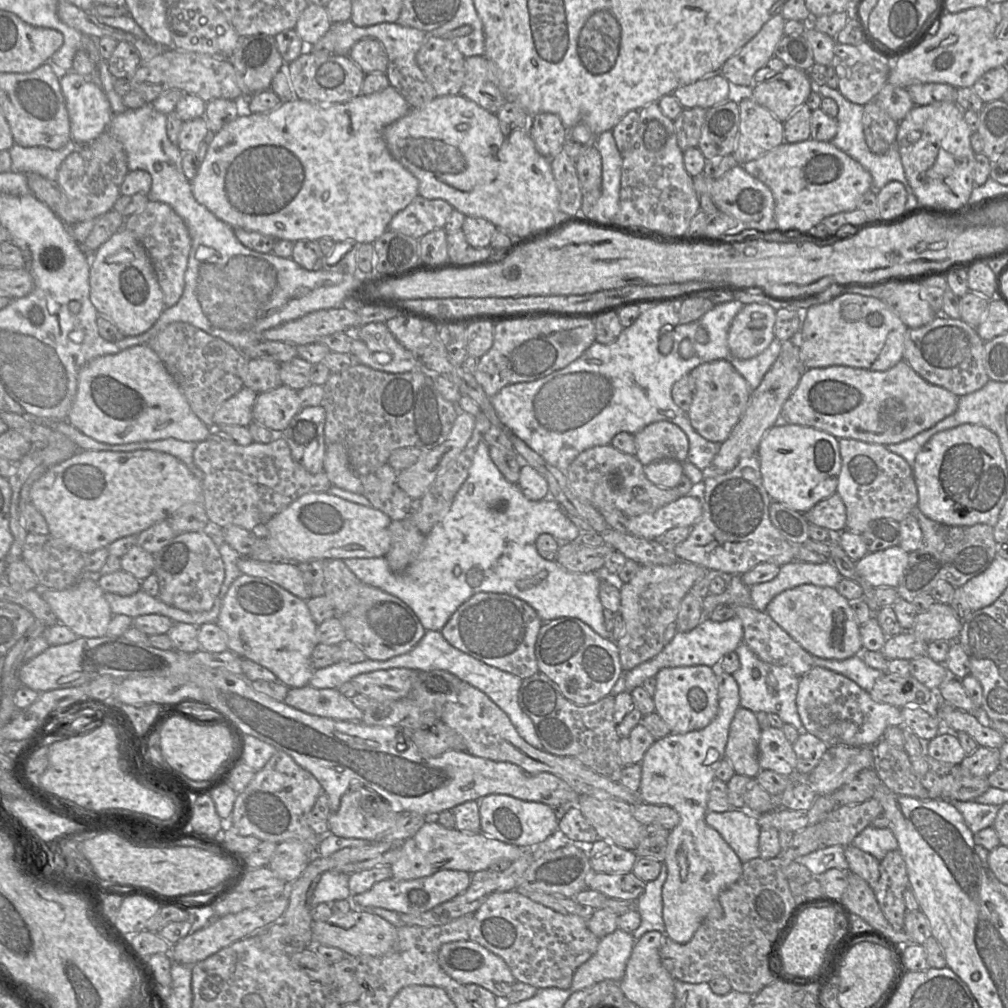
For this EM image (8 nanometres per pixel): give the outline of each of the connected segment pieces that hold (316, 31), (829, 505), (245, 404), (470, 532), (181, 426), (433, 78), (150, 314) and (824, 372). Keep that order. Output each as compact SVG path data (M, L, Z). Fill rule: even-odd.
M309 4L294 29L307 46L312 46L328 32L331 25L325 6Z
M838 493L818 502L802 514L809 524L827 528L834 532L846 530L846 507Z
M243 387L217 408L213 415L214 424L247 427L253 422L252 410L257 395L250 388Z
M485 443L485 450L487 451L488 458L490 459L490 463L484 462L483 468L481 470L480 475L476 477L474 482L467 482L464 481L462 487L457 492L450 510L445 515L445 517L438 522L432 529L432 531L426 536L423 548L421 552L418 554L416 559L406 568L403 573L396 574L393 573L388 565L388 562L385 557L378 557L378 558L350 558L344 560L344 564L349 568L349 570L355 574L355 576L366 585L369 585L374 588L378 588L383 592L386 592L390 595L393 595L400 600L402 600L406 605L408 605L413 612L418 617L419 621L421 622L422 626L426 631L439 631L443 629L446 625L448 620L451 616L455 613L455 611L470 597L473 595L480 593L480 592L490 592L490 593L502 593L508 594L513 597L516 597L520 600L523 600L527 604L529 604L537 613L539 618L543 622L548 622L551 620L555 620L561 617L571 617L576 618L590 626L598 635L602 638L611 639L612 640L612 632L608 632L605 628L604 624L604 607L601 604L599 598L599 585L601 581L601 577L598 573L573 573L561 565L559 565L555 560L550 561L542 558L537 549L536 549L536 539L541 534L550 534L555 537L559 542L571 542L571 541L578 541L580 537L580 531L576 527L576 525L570 520L567 514L563 511L560 505L551 499L550 497L545 498L540 501L531 501L528 500L524 494L522 493L521 489L517 486L508 484L495 470L493 467L492 460L489 456L489 445Z
M146 344L100 356L87 363L79 372L76 396L66 420L84 435L111 445L168 438L199 443L209 437L209 427L193 413L175 380Z
M429 36L416 54L416 62L438 96L458 95L465 80L465 56L451 39Z
M122 227L88 255L90 300L97 312L109 319L124 337L145 333L165 309L164 295L146 249L132 232Z
M905 360L886 371L833 365L806 369L797 387L784 403L781 417L788 424L813 427L838 439L849 438L887 446L909 440L952 415L958 407L958 398L952 392L924 380Z

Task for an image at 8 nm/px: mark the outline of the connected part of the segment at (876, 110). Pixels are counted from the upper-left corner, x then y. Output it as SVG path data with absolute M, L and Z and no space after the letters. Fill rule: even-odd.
M877 100L864 105L862 124L866 144L871 152L885 154L896 141L899 123L886 113Z

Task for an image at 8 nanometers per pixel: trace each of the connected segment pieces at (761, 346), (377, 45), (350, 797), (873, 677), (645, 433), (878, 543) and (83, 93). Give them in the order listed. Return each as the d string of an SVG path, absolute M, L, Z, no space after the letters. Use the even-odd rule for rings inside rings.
M768 304L743 306L731 322L728 347L738 359L750 359L762 353L774 340L777 310Z
M377 39L359 40L351 48L349 56L365 74L387 71L388 55L383 44Z
M352 786L342 796L340 807L331 812L328 819L329 832L342 838L360 838L368 842L376 842L395 826L400 813L392 810L390 804L372 789ZM374 800L374 804L366 804L375 811L362 808L362 801Z
M813 656L813 661L814 667L820 666L839 673L854 681L868 693L873 688L876 680L884 675L880 670L868 666L861 656L853 656L843 660L824 659Z
M667 421L653 422L634 435L636 458L643 466L661 459L687 461L689 441L685 432Z
M877 519L870 522L861 534L868 553L875 553L900 543L900 523L892 519Z
M73 70L60 79L70 120L71 141L86 145L107 130L114 116L103 91L90 80Z

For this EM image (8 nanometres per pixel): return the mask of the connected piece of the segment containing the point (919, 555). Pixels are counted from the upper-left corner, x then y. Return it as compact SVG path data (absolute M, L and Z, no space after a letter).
M918 507L911 511L911 515L919 523L922 539L918 549L909 553L908 564L897 587L899 597L907 602L912 603L916 597L929 594L939 581L946 581L955 589L962 587L969 580L984 572L997 556L997 543L994 539L992 526L987 524L975 524L973 526L945 525L929 519Z

